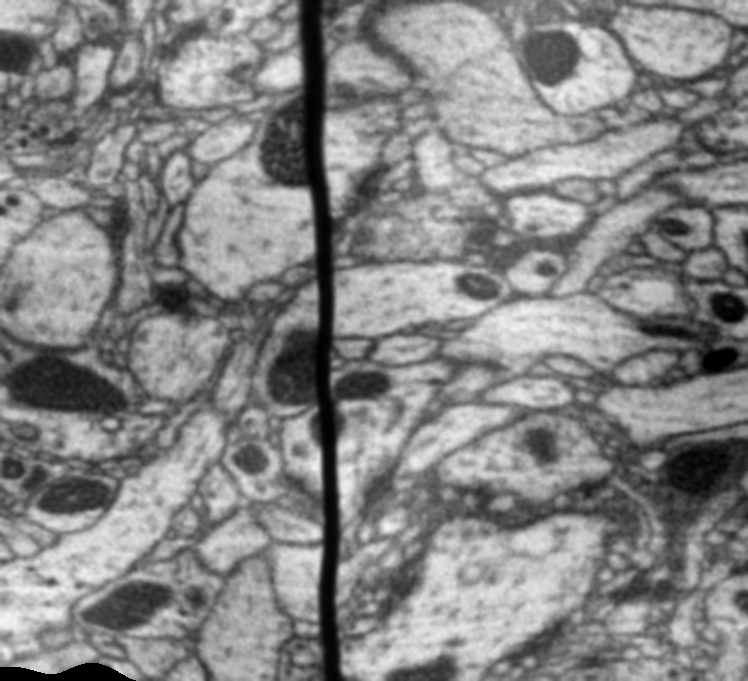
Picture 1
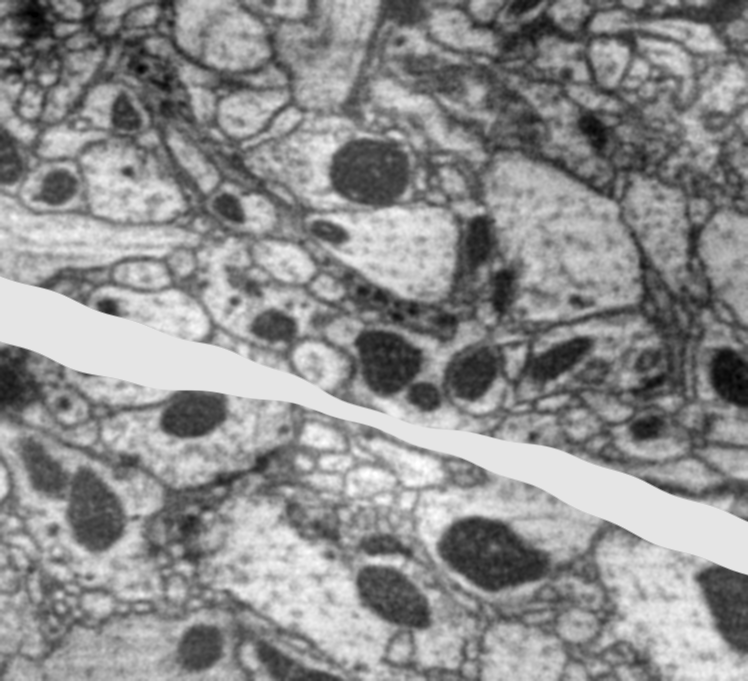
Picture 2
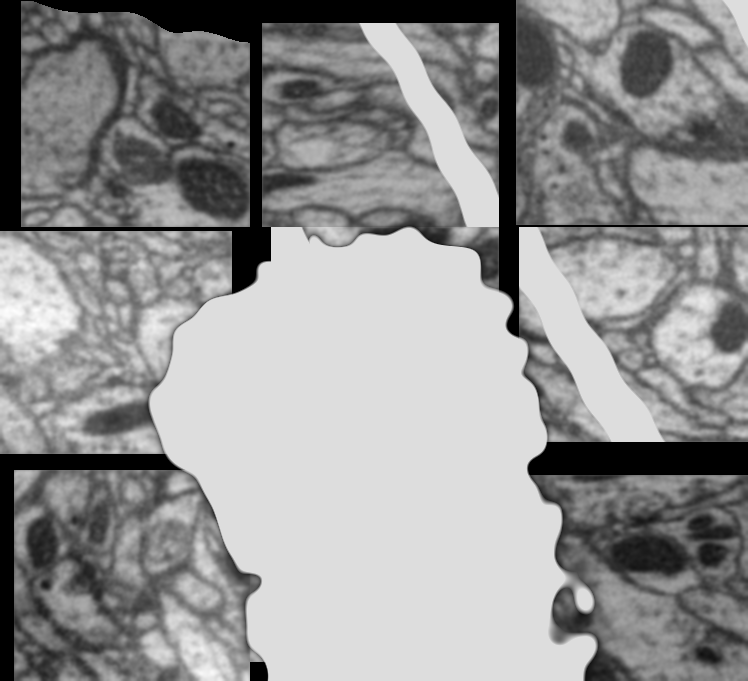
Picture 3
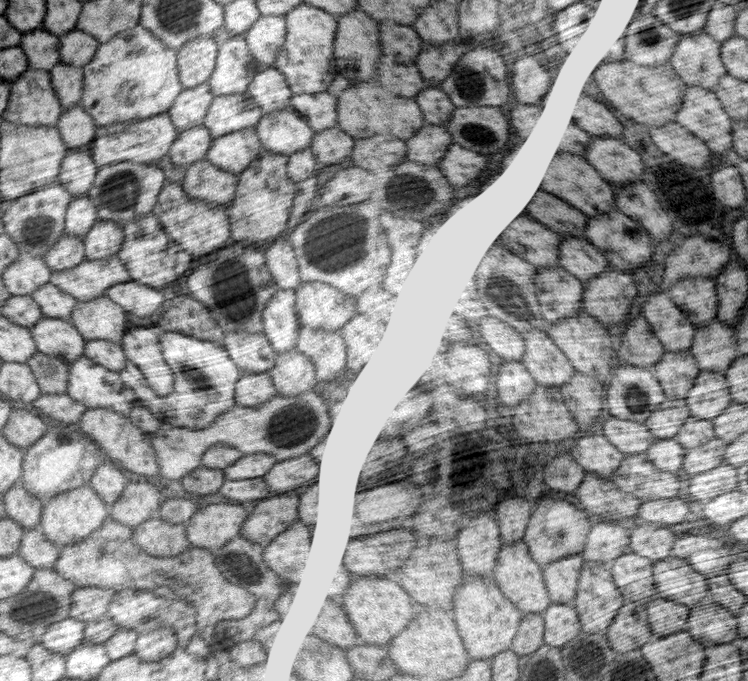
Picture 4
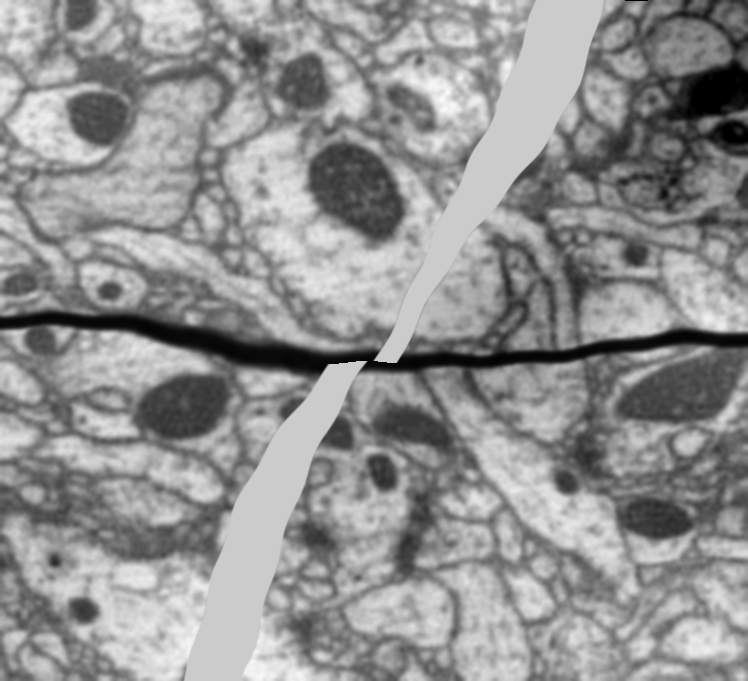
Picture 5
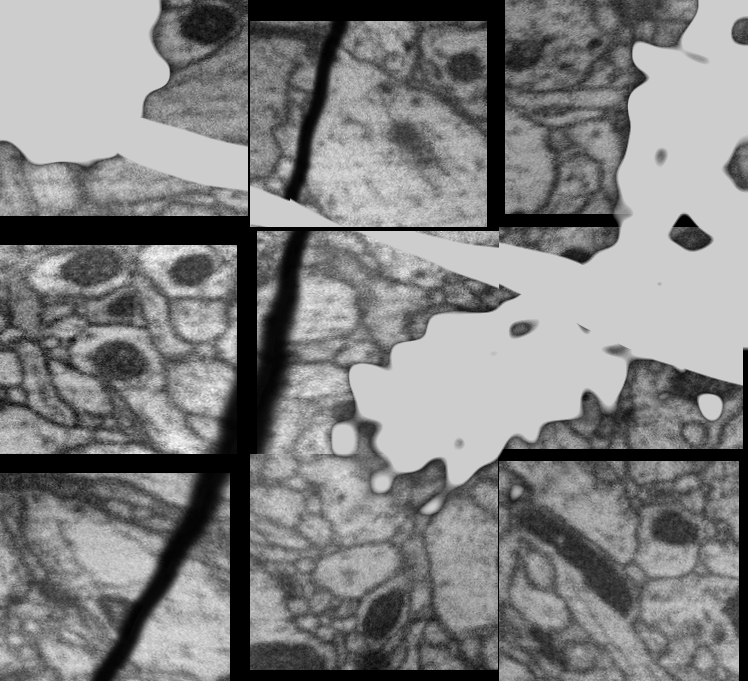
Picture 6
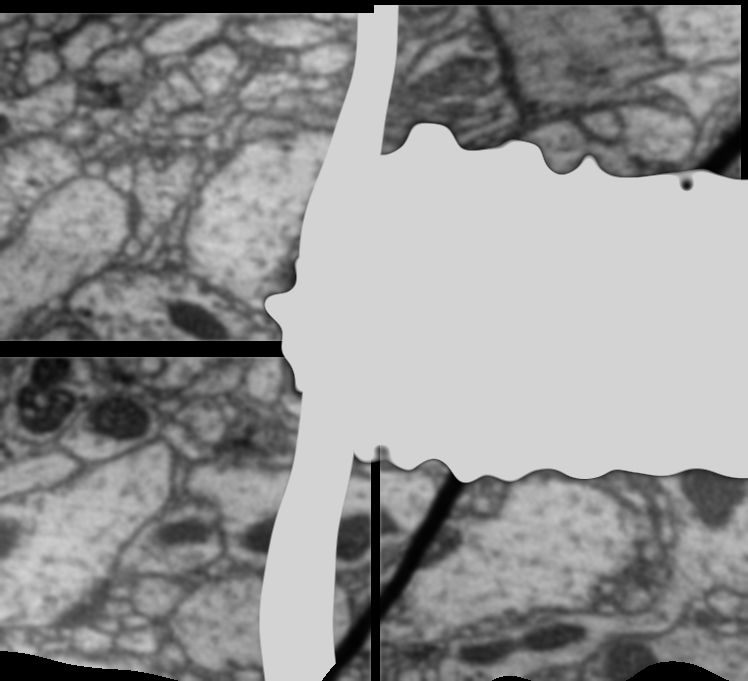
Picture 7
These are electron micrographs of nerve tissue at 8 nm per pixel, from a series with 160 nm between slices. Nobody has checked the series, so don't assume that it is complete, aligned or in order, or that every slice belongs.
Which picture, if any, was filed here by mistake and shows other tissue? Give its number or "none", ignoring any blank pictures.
4

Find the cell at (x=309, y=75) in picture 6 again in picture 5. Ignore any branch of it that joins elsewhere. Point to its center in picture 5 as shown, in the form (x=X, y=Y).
(x=246, y=111)

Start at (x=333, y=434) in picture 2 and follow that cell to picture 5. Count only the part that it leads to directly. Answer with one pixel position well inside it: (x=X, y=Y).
(x=190, y=475)

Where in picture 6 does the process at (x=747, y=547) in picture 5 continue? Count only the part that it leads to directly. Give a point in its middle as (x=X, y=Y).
(x=727, y=559)

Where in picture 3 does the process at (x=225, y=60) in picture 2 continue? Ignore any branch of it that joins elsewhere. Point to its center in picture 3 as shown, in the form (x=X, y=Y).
(x=706, y=336)

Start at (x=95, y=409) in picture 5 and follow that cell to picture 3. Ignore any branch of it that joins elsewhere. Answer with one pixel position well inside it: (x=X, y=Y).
(x=694, y=34)

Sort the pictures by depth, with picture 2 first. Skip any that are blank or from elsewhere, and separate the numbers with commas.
2, 7, 3, 1, 5, 6

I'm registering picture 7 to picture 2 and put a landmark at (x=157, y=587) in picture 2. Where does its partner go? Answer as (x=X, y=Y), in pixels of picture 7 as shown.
(x=667, y=588)

